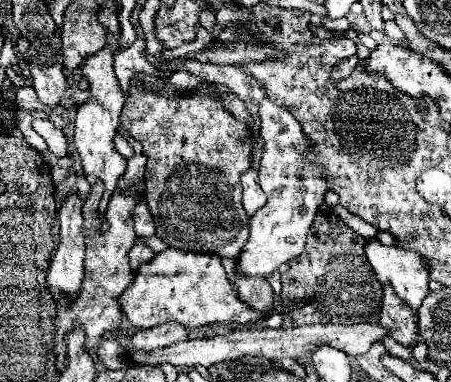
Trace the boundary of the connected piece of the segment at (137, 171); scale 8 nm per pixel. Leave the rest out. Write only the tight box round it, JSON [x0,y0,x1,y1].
[117,124,147,190]

